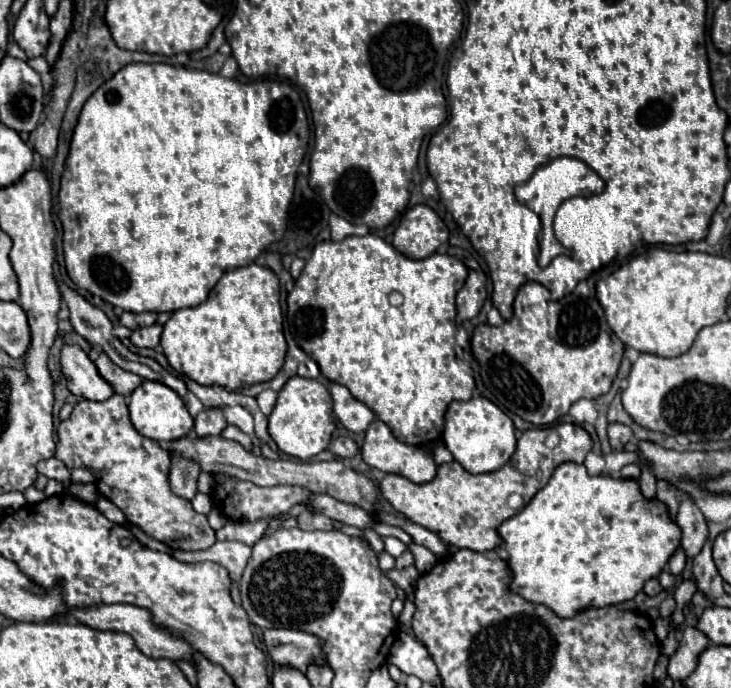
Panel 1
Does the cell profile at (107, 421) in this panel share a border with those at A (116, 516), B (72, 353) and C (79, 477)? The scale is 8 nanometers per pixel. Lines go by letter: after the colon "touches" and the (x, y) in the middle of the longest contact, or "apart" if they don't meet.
A: touches (116, 507)
B: touches (96, 400)
C: touches (88, 469)

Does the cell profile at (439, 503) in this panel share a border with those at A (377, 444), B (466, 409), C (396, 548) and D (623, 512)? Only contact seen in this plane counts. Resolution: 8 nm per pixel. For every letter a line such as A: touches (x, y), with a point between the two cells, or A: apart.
A: touches (414, 481)
B: touches (488, 471)
C: apart
D: touches (551, 475)

